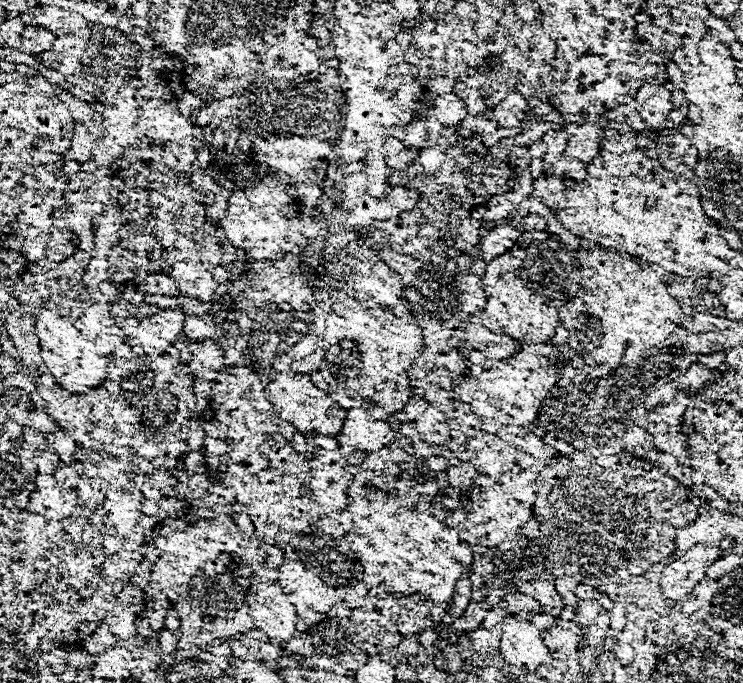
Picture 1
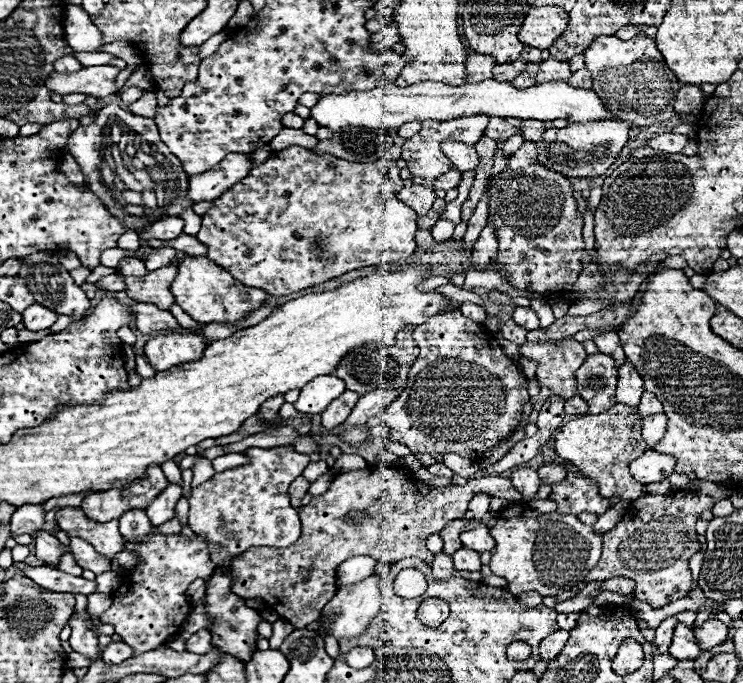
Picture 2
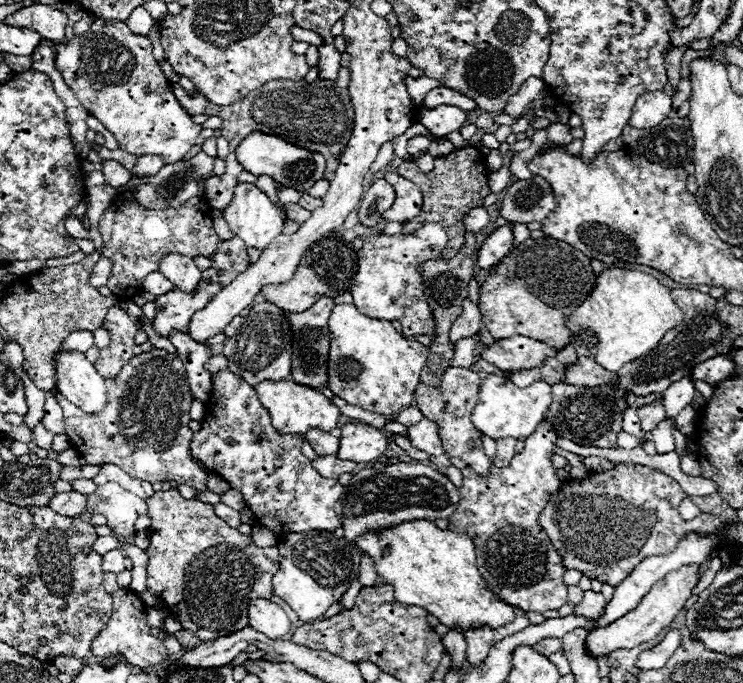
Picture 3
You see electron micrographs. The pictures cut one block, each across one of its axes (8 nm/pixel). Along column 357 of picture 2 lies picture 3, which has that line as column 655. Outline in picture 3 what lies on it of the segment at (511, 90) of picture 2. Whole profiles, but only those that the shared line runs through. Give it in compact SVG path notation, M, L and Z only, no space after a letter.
M662 90L646 92L634 104L634 110L632 110L628 124L638 128L638 130L654 128L664 118L668 118L670 112L672 112L672 98L668 94L664 94Z

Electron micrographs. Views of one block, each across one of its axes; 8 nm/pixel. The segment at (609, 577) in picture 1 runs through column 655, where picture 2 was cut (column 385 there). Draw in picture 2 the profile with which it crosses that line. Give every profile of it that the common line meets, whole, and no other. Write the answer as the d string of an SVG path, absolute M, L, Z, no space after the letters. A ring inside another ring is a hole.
M368 466L362 470L350 470L344 474L338 474L328 492L312 498L308 506L302 506L300 520L302 520L302 534L296 540L296 544L288 548L266 548L266 546L254 546L248 548L240 558L236 558L232 564L232 590L240 598L262 598L270 608L274 608L284 620L294 624L296 628L304 628L310 622L318 620L320 610L324 604L338 592L336 588L336 568L340 562L352 558L352 556L372 556L378 562L398 562L404 558L420 558L422 562L430 564L432 554L426 548L426 538L430 534L440 532L450 520L458 520L468 512L468 502L476 494L488 494L506 498L510 502L520 502L522 496L514 490L512 482L502 476L484 476L470 480L464 486L450 484L444 488L434 488L418 478L404 467ZM324 532L332 536L330 542L324 542Z

